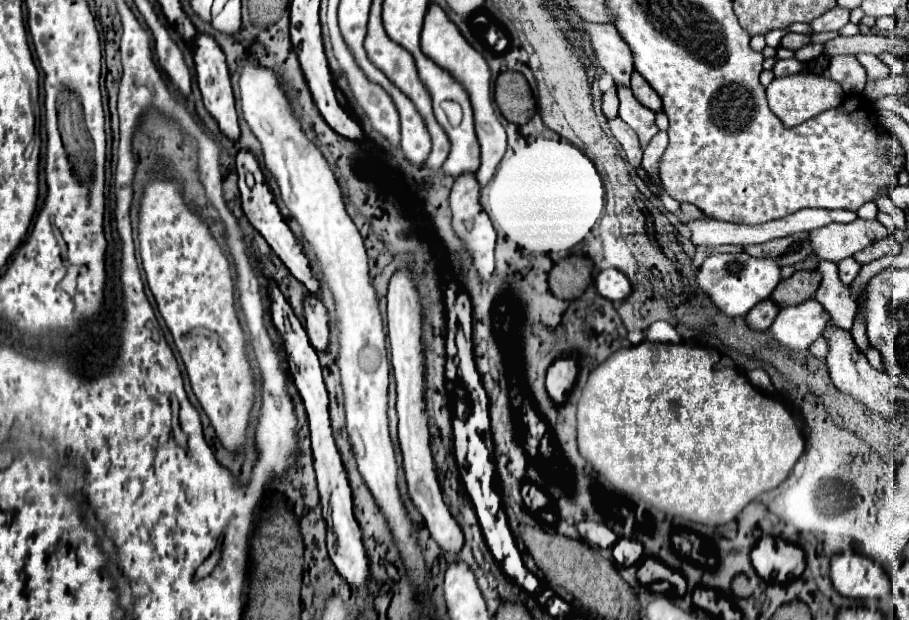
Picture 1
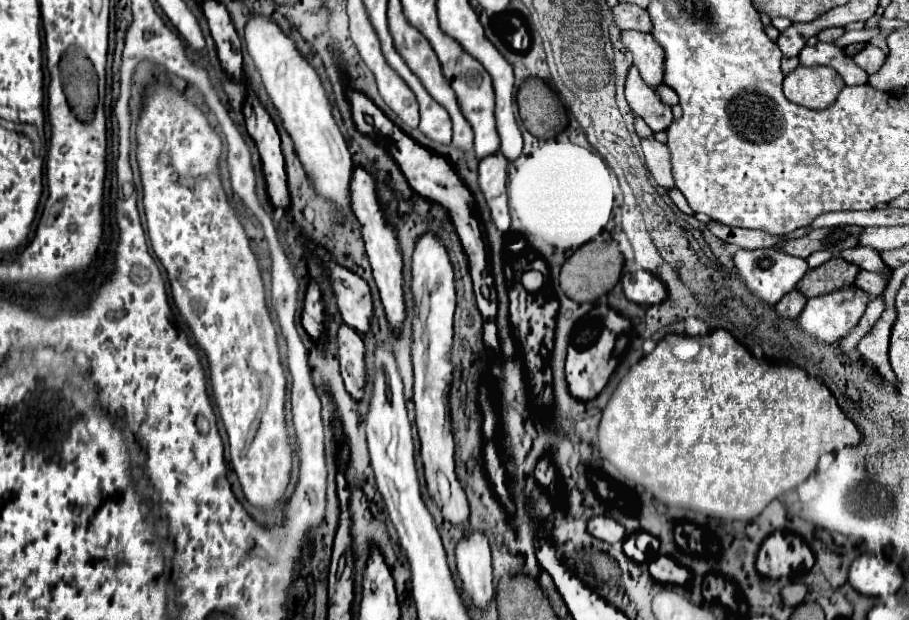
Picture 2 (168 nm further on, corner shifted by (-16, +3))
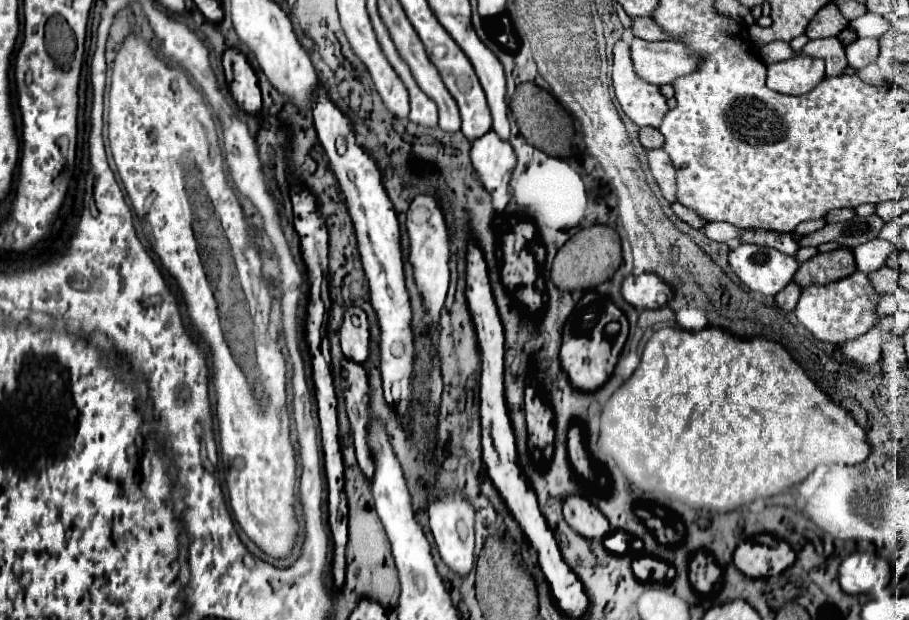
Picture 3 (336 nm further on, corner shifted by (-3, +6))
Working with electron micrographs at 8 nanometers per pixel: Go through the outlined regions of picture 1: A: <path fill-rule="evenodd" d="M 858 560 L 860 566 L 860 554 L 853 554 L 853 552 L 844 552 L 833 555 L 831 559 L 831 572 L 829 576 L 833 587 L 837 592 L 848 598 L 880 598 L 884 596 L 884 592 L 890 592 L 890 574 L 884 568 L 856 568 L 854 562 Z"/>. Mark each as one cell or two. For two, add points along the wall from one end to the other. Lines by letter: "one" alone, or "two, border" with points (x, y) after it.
A: one

